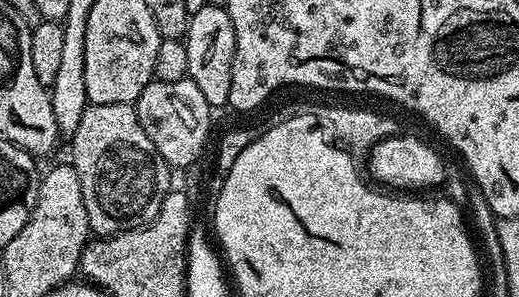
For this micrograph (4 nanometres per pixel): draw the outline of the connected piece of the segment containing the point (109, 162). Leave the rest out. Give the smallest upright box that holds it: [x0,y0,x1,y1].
[69,103,172,236]

